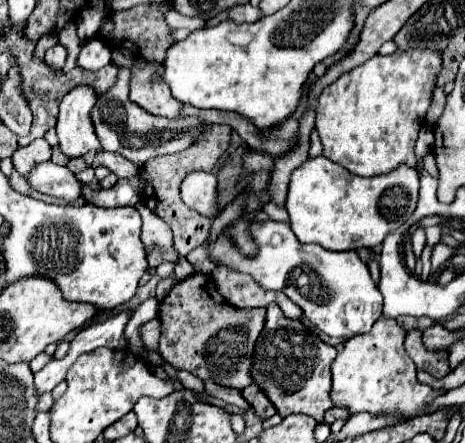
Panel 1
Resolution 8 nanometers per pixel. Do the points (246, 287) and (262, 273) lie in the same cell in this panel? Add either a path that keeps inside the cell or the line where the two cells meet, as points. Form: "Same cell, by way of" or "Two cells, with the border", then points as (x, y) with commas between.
Two cells, with the border (217, 265), (229, 268), (234, 272), (248, 274), (266, 290), (284, 292), (292, 302), (295, 302), (302, 308), (303, 314)

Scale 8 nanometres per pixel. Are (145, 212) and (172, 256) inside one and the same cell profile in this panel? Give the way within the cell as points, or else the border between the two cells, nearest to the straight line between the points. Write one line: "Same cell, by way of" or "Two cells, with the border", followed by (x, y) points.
Same cell, by way of (160, 234)

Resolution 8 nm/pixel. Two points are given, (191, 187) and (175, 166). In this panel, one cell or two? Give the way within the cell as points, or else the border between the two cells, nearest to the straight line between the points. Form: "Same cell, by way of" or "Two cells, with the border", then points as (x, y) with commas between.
Two cells, with the border (211, 173), (199, 171), (188, 174), (188, 177), (184, 178), (180, 186), (180, 194), (188, 208), (212, 219)

